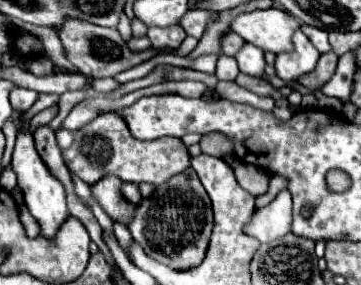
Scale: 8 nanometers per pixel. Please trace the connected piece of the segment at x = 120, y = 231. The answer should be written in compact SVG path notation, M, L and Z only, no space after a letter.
M113 221L113 231L115 231L119 243L123 245L123 249L127 251L127 245L131 245L131 233L129 233L127 225L125 223L119 223L119 221Z

